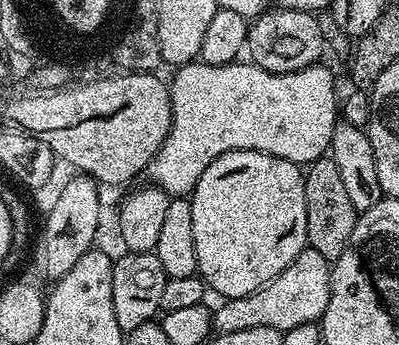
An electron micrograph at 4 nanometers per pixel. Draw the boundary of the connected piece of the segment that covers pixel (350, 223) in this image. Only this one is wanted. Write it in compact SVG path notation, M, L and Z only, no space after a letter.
M323 155L316 161L311 161L308 168L304 173L304 211L306 212L306 244L309 248L320 251L320 255L324 255L324 259L328 262L335 262L340 255L344 255L344 247L348 247L348 239L352 239L352 227L356 227L358 222L358 212L356 207L352 207L350 196L348 196L346 189L344 188L344 182L340 176L340 171L336 167L336 163L328 155Z

